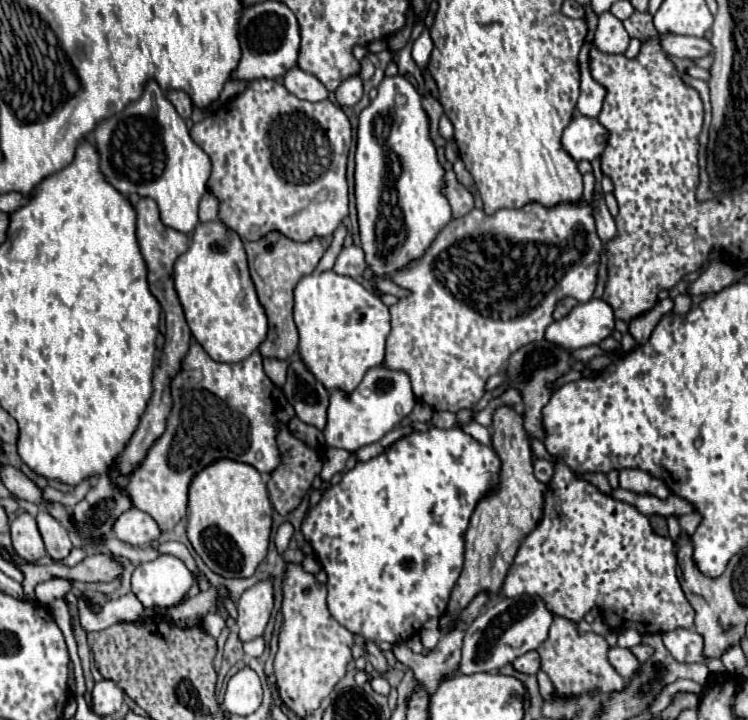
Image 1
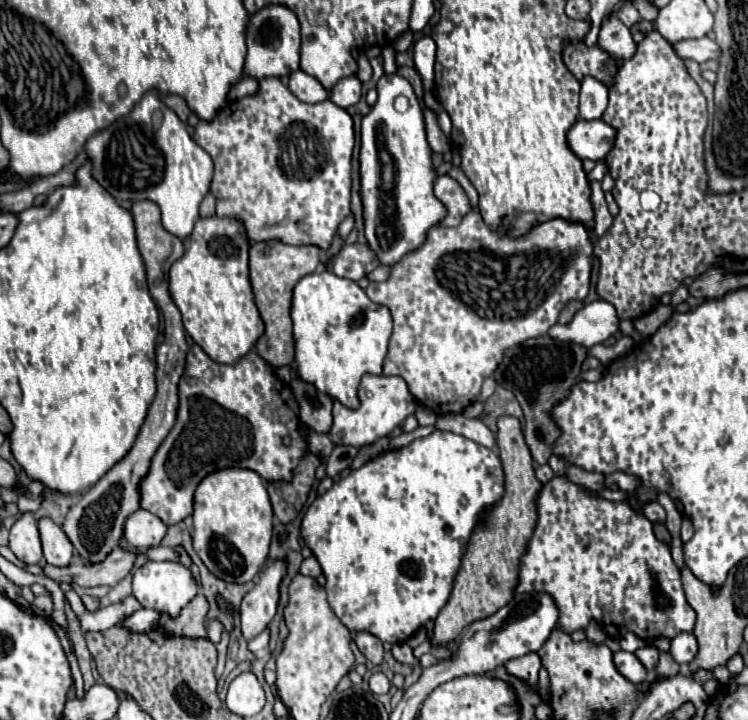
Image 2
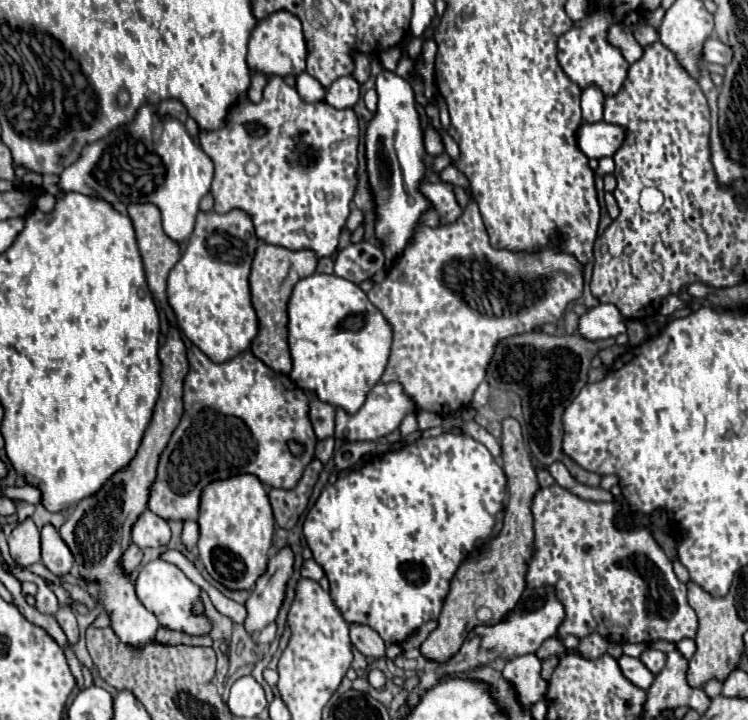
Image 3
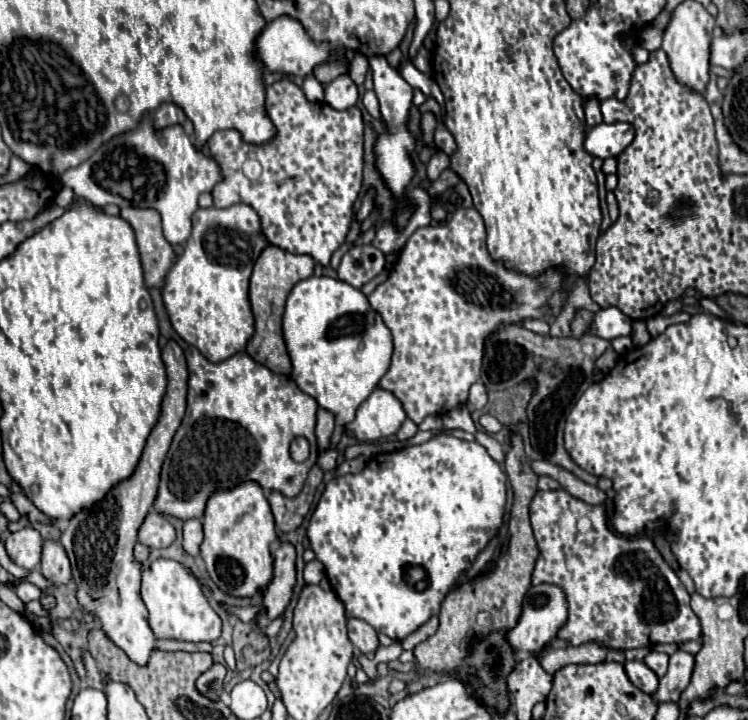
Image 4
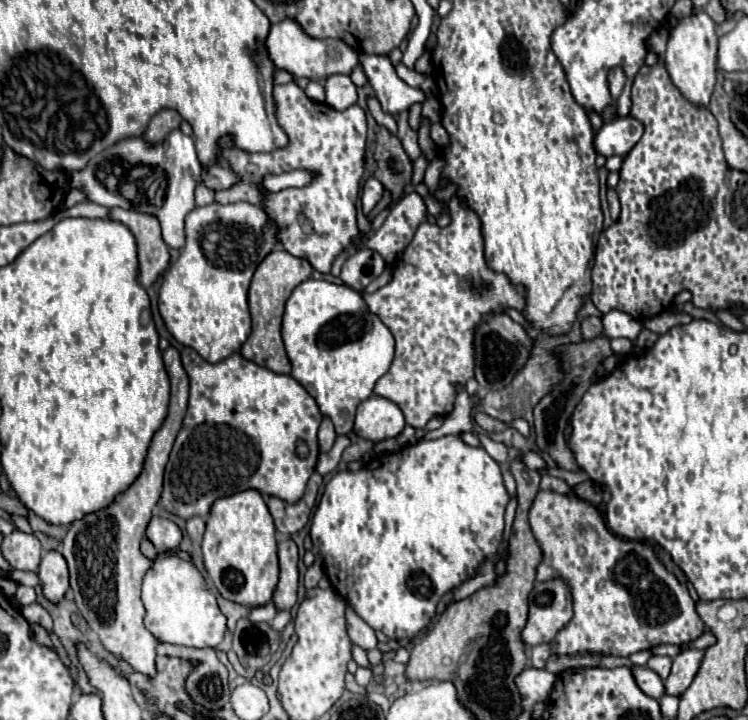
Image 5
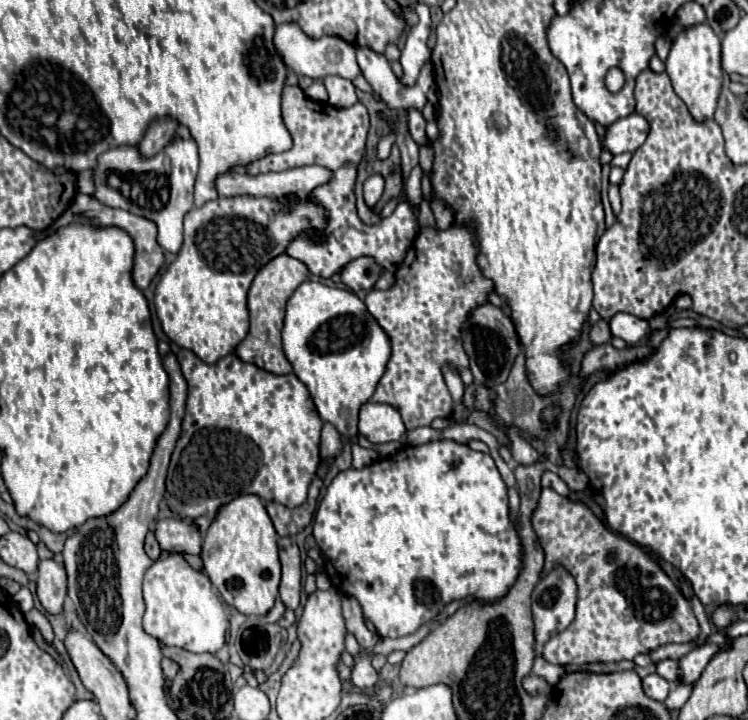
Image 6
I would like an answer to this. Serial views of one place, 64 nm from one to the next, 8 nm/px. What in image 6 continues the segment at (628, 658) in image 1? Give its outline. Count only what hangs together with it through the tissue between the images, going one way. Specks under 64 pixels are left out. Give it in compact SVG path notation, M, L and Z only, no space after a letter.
M656 674L642 678L642 686L644 686L644 692L658 702L664 702L670 694L670 684L662 676L656 676Z

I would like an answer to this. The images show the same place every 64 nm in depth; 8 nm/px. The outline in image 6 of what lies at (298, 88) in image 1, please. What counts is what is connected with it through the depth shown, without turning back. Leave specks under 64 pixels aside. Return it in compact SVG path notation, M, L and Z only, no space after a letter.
M316 80L316 82L314 82L310 88L306 88L304 92L306 92L306 96L312 98L312 100L318 100L318 102L326 102L326 100L328 100L328 92L326 92L326 88L324 88L324 84L322 84L320 80Z

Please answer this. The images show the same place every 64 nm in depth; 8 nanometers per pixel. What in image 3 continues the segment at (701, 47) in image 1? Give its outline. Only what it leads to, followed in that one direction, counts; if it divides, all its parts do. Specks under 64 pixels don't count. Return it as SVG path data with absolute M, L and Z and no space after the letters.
M708 38L704 44L704 62L714 62L726 66L728 60L732 60L732 46L720 42L718 38Z

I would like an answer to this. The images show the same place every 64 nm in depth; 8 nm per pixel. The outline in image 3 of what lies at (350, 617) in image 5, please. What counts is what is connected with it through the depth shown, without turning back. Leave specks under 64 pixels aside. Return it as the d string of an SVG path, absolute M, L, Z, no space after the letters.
M350 624L350 640L352 644L368 658L382 658L384 656L384 640L366 624Z

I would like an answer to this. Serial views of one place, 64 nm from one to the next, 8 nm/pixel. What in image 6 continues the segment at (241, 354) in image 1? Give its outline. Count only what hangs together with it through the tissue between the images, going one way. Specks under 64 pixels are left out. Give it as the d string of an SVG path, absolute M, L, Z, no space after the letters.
M234 196L216 198L202 208L192 208L183 221L184 242L176 260L160 276L154 292L156 316L164 334L178 346L192 350L202 362L214 364L216 360L234 352L234 348L248 334L248 310L244 306L248 288L256 272L280 254L286 254L288 244L300 236L310 236L316 230L326 230L328 216L324 206L306 198L300 202L284 202L272 196Z

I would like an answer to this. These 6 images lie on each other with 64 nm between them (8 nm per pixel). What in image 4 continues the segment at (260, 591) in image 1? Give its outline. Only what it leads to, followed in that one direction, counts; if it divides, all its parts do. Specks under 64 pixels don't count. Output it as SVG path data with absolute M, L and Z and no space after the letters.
M280 542L274 550L274 580L262 594L262 604L266 612L258 618L258 624L264 628L270 620L280 616L292 600L296 584L296 550L290 542Z

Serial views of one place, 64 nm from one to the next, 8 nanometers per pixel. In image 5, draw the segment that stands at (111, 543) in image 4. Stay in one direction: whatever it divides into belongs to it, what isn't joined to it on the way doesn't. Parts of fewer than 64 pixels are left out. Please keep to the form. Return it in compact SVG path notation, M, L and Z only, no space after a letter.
M168 348L164 354L164 366L170 376L170 408L168 418L162 428L154 434L146 464L138 480L120 494L106 512L94 512L74 522L68 528L60 546L70 570L70 588L74 592L74 602L78 612L88 622L88 628L98 636L104 650L108 650L116 660L126 662L134 672L148 678L156 676L156 644L158 640L144 628L144 604L140 600L140 586L146 570L152 566L152 558L146 558L140 552L140 540L146 534L146 526L152 518L152 512L162 496L162 478L164 468L176 440L176 434L182 428L182 418L188 404L188 376L182 368L180 354L176 348Z

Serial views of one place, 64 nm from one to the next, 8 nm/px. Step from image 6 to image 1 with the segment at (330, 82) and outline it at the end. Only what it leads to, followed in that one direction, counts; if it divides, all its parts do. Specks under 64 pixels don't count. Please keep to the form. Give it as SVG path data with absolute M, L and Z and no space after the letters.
M350 76L336 88L336 102L340 106L354 106L362 98L362 80L360 76Z

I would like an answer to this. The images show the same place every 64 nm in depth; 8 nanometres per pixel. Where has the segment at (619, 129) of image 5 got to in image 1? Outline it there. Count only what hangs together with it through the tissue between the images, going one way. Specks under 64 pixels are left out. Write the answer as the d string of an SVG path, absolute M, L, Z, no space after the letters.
M576 114L562 134L562 146L574 160L596 160L608 144L608 130L596 120Z

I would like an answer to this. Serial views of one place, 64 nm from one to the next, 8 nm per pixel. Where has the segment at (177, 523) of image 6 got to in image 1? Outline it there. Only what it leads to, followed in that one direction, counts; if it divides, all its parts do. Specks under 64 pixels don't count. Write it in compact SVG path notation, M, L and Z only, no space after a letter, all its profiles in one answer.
M132 508L118 518L114 526L114 534L132 546L146 546L158 540L162 532L156 520L152 520L152 516L140 512L138 508Z

